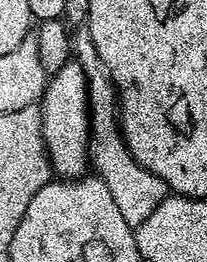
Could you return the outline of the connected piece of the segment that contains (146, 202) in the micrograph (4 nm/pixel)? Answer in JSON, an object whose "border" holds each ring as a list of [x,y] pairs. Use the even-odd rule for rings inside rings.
{"border":[[[82,26],[73,33],[72,52],[86,75],[90,103],[90,163],[93,171],[104,182],[104,186],[108,186],[112,202],[116,202],[116,210],[120,210],[124,222],[128,222],[130,228],[137,230],[151,217],[160,202],[164,202],[166,197],[171,195],[170,187],[166,185],[164,178],[156,178],[152,170],[144,170],[144,166],[140,166],[140,162],[132,158],[118,123],[118,98],[114,84],[104,70],[96,48],[92,46],[89,28]]]}

